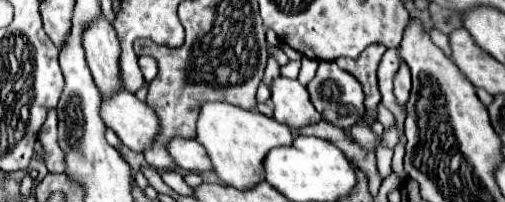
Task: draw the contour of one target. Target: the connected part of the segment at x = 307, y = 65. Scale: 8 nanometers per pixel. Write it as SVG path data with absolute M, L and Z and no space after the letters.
M302 57L302 69L300 69L300 75L298 75L298 81L302 85L308 85L308 81L314 77L316 73L316 67L318 67L318 61L312 61L312 59L306 59Z

